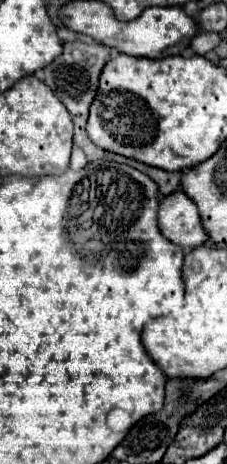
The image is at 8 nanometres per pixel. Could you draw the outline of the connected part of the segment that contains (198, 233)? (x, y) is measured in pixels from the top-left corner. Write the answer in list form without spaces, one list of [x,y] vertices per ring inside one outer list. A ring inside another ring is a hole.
[[[176,191],[174,195],[160,199],[158,227],[182,249],[194,249],[208,241],[208,233],[202,229],[198,207],[184,191]]]

